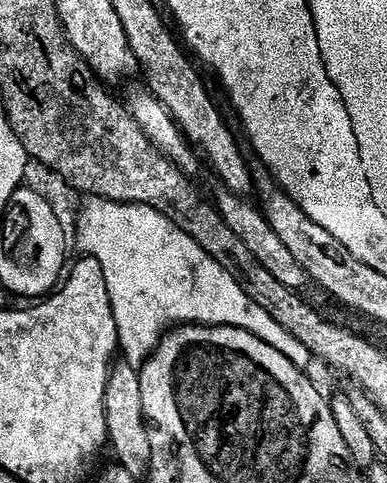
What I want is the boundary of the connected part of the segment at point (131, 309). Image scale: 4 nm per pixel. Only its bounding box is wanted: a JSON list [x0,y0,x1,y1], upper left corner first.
[77,195,311,369]

